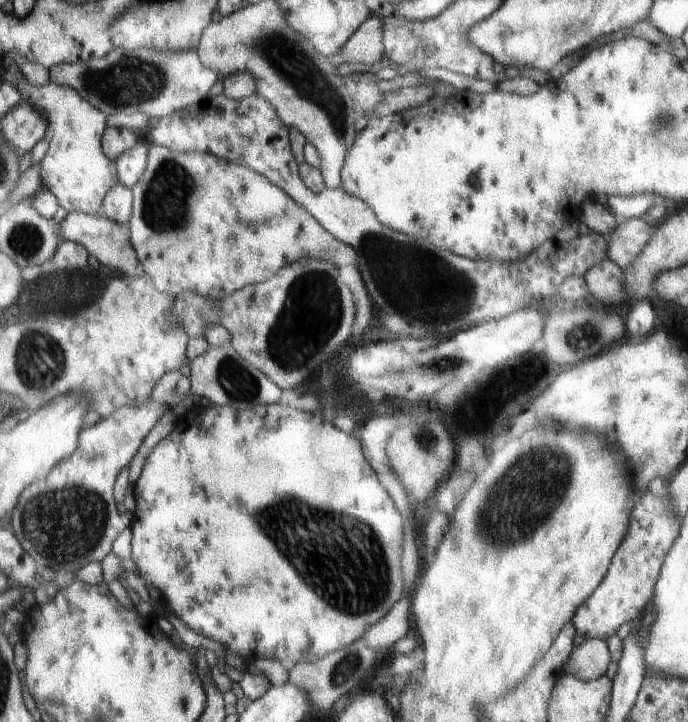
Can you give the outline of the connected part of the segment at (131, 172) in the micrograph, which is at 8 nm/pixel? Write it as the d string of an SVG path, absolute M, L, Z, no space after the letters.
M138 142L115 160L119 182L130 190L147 168L147 150L147 143Z

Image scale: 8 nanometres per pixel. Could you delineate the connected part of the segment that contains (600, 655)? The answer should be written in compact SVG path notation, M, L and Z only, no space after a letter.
M585 639L572 651L571 673L576 678L591 681L606 675L610 651L605 640Z

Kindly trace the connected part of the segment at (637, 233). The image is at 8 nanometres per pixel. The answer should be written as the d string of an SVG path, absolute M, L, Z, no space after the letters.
M642 217L618 221L610 238L607 238L609 260L625 271L649 245L655 231L653 228Z

